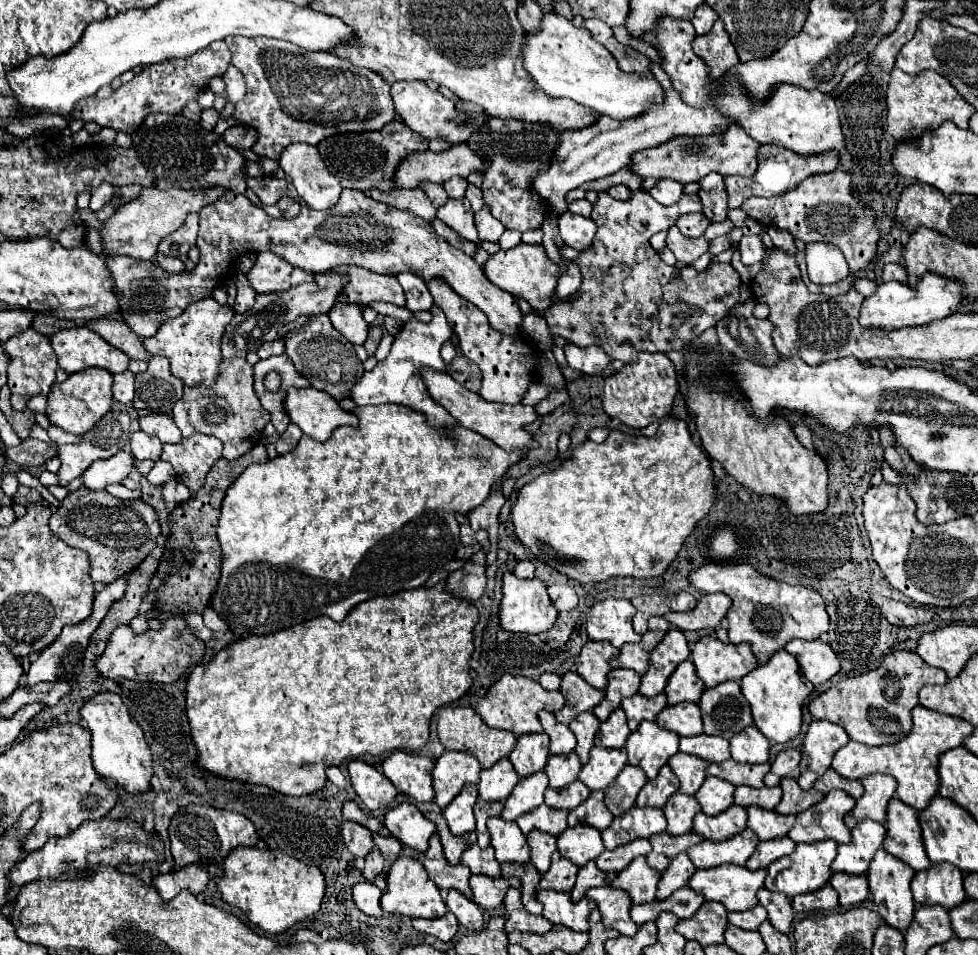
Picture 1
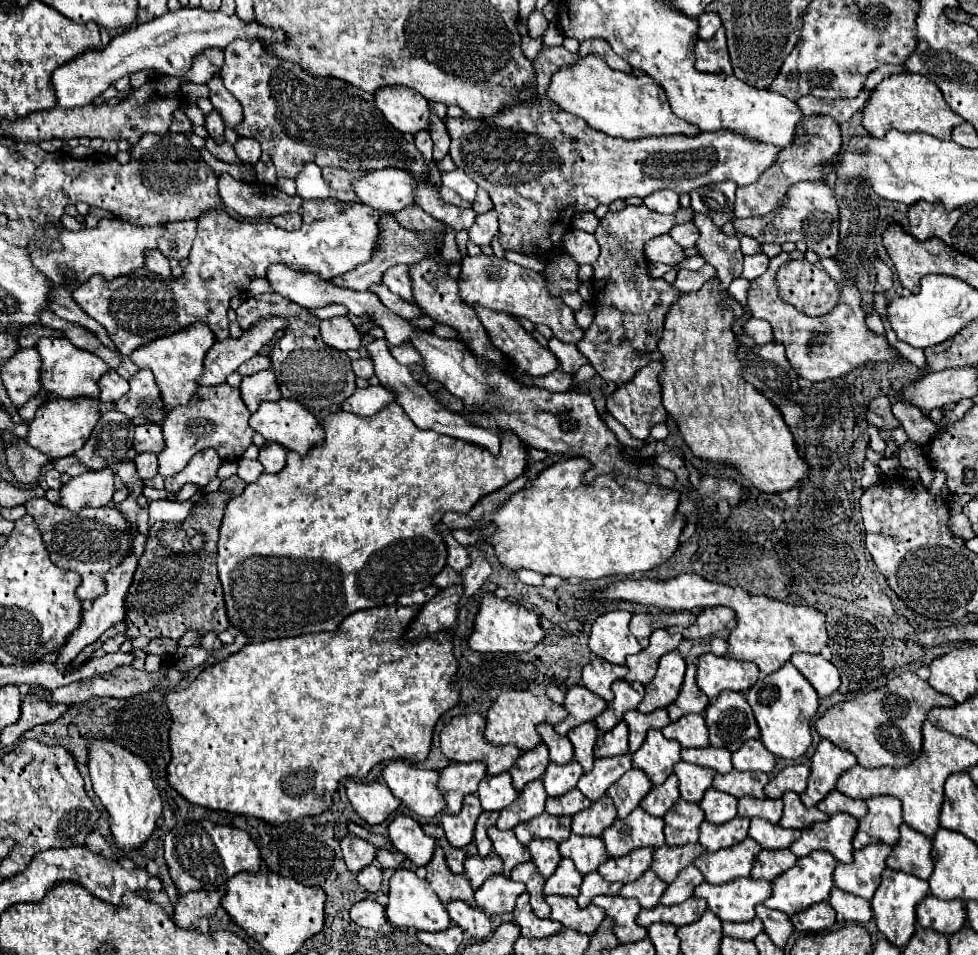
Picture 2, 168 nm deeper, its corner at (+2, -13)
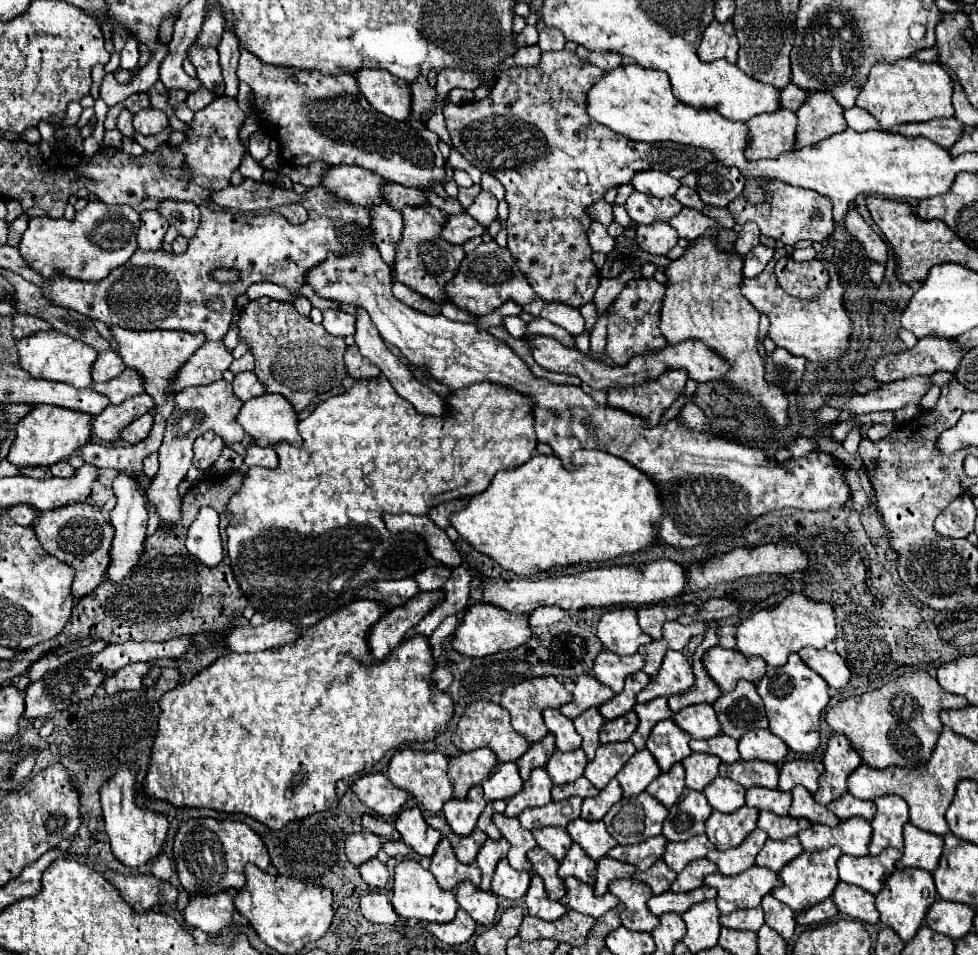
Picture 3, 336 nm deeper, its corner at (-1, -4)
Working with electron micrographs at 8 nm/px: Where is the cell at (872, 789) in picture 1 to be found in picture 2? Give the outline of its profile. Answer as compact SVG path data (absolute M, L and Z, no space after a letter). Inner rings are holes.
M880 796L868 798L868 814L858 820L858 830L870 834L874 840L894 846L898 842L898 826L902 822L902 804L898 798Z

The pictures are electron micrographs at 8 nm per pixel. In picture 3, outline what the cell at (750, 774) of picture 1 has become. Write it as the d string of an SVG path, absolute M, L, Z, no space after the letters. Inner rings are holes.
M739 761L739 763L721 763L719 765L719 775L733 779L741 783L745 789L749 787L769 787L777 789L777 777L779 777L779 767L769 761Z

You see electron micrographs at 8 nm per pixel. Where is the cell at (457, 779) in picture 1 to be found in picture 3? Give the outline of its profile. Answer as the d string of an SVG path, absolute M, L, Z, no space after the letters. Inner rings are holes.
M487 747L453 757L449 761L449 779L453 783L453 797L463 799L467 791L473 785L479 785L495 765L497 765L497 757Z

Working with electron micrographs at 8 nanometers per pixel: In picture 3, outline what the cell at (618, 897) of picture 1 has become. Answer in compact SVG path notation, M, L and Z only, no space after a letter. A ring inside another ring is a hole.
M615 879L609 885L609 893L621 899L625 910L621 913L621 923L631 931L653 931L659 925L659 917L655 917L647 909L647 899L653 895L647 883L637 879Z

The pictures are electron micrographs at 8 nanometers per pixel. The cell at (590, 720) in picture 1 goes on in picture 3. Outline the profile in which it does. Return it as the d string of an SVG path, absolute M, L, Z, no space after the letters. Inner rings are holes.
M591 707L591 709L583 711L573 723L575 723L577 733L583 737L581 747L583 747L583 751L587 753L587 759L591 761L591 759L595 757L597 747L599 747L599 729L601 729L601 725L605 723L605 719L603 719L603 715L599 713L599 709Z

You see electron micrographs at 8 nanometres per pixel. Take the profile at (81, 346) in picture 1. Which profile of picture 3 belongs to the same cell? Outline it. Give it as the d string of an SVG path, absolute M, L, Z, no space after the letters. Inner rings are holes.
M43 331L35 333L27 339L21 339L15 343L15 349L19 353L21 369L25 369L33 379L47 379L47 381L61 381L67 385L73 385L77 389L91 387L91 365L97 359L97 351L91 349L91 345L83 341L75 341L59 331Z

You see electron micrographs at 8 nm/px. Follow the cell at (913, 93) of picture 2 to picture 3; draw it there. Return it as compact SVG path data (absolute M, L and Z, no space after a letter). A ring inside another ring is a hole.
M907 57L895 63L875 65L855 103L861 109L869 111L881 123L883 129L889 129L897 123L923 123L937 117L953 117L955 111L951 105L951 95L953 85L941 65Z

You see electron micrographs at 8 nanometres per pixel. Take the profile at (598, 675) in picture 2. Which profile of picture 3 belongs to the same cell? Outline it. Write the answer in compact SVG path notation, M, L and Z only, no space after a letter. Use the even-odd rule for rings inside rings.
M601 651L595 659L593 671L595 671L597 681L611 687L615 693L621 693L625 677L635 673L635 671L641 671L643 661L645 659L639 653L629 655L629 657L621 657L621 655L615 655L611 651Z

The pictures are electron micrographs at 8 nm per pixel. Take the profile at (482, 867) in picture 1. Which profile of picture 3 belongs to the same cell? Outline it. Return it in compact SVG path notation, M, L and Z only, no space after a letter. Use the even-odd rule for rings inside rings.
M487 839L485 845L481 847L475 863L477 863L477 867L483 871L483 879L481 879L481 889L483 889L483 891L489 889L491 877L493 877L493 871L495 871L495 865L499 863L499 859L507 857L507 851L509 851L507 839L499 839L499 841Z

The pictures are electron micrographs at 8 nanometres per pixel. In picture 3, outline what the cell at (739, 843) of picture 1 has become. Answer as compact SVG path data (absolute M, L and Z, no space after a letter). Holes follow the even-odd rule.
M755 829L739 847L731 849L731 851L711 849L711 853L707 853L707 859L717 863L719 873L739 875L745 869L755 865L755 855L761 851L765 841L767 841L767 833L763 829Z

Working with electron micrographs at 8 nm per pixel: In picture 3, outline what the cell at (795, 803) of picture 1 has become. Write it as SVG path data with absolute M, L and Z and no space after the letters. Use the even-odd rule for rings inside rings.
M797 785L791 793L793 793L793 805L789 811L791 817L795 817L795 819L805 817L811 823L823 823L829 827L835 827L839 823L839 819L827 807L815 803L813 795L807 789L803 789L803 785Z

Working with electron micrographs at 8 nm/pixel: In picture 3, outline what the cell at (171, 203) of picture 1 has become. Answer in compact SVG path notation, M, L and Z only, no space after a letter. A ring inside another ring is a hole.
M89 201L85 209L77 211L73 221L35 217L29 221L21 241L17 245L27 265L39 271L45 279L53 273L81 281L101 281L115 267L123 265L137 249L139 213L129 205L105 205L101 201Z

